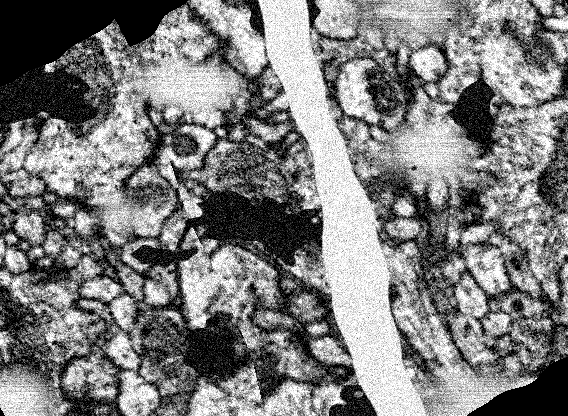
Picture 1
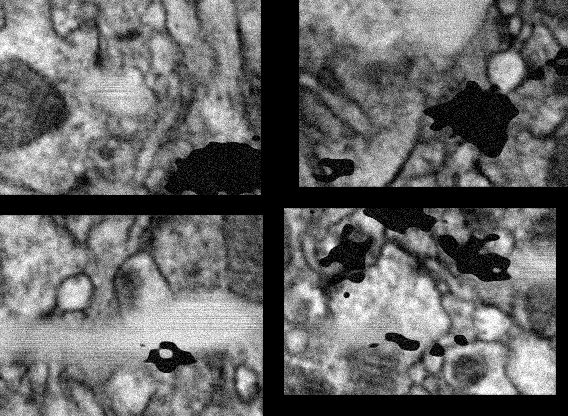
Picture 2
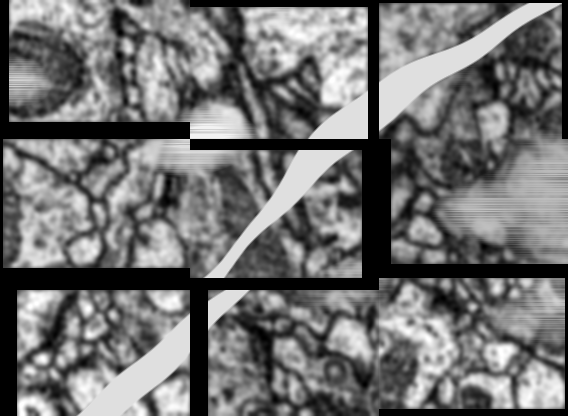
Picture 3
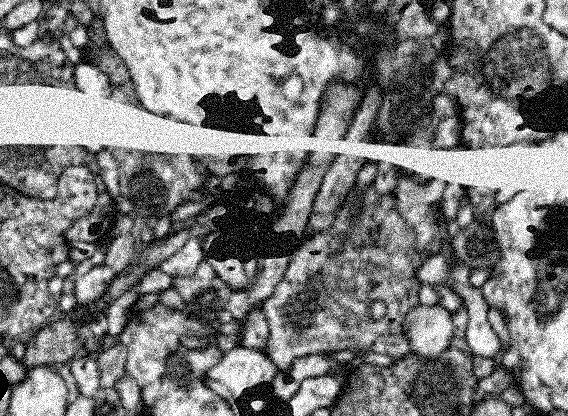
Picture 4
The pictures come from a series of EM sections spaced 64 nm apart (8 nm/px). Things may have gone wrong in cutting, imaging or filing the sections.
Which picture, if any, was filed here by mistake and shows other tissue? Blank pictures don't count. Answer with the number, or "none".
none

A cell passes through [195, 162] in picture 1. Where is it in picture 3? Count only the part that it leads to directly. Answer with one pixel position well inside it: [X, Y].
[350, 337]

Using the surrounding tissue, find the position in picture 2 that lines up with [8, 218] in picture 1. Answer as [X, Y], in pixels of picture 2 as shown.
[485, 286]

